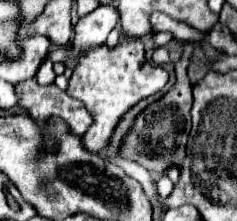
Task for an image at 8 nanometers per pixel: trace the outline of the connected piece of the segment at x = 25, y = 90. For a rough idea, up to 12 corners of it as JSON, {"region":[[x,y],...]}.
{"region":[[36,79],[16,85],[24,107],[40,125],[62,117],[82,135],[92,123],[86,107],[56,85]]}

